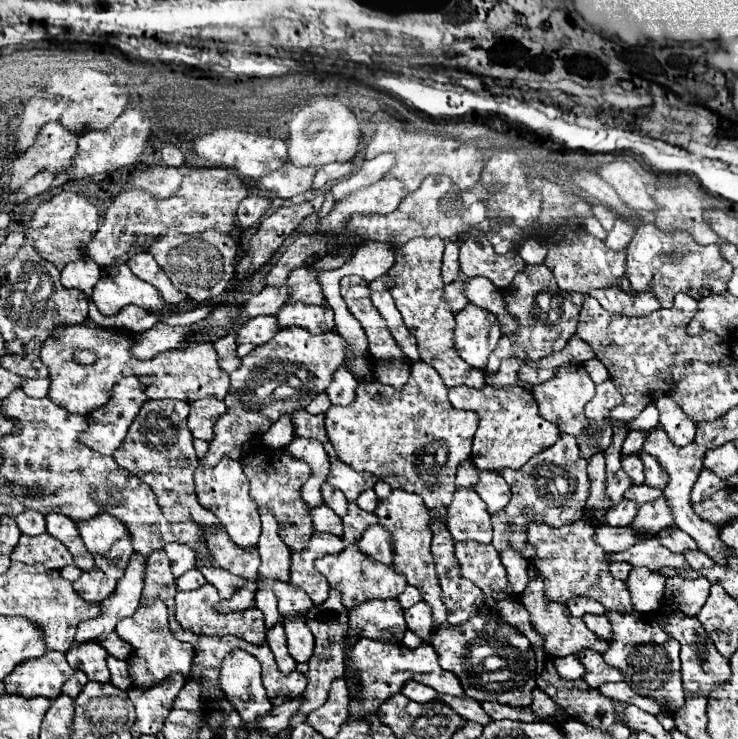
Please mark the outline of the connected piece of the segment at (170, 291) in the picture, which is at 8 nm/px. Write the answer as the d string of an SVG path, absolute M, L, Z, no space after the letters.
M141 252L141 254L133 256L127 264L129 264L129 268L131 268L141 280L147 280L147 282L153 284L153 286L161 292L161 296L163 296L165 302L169 302L169 304L179 304L181 300L187 298L185 294L181 294L179 290L173 288L171 280L165 276L165 272L161 270L161 266L153 260L153 256L151 256L149 252Z

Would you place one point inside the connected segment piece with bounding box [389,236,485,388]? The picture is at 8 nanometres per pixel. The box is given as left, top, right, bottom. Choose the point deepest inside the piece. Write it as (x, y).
(418, 290)

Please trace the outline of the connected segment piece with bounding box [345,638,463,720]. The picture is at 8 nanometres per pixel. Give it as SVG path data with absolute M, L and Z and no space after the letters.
M359 638L353 648L347 652L347 672L345 672L345 682L349 692L357 692L355 698L349 702L349 720L355 718L365 718L377 712L379 704L383 704L389 696L401 692L403 684L409 680L427 684L435 688L437 692L451 694L451 696L463 696L461 684L453 672L443 670L437 664L437 652L433 650L431 644L421 644L415 650L409 650L403 644L389 644L381 640L369 640L369 638Z

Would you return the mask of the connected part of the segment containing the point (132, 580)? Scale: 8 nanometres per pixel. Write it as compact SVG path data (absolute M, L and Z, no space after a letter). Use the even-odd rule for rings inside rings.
M133 554L127 564L125 576L117 584L117 590L113 592L113 596L101 602L101 614L93 620L83 620L77 626L77 634L71 648L77 648L77 644L95 640L101 634L113 632L119 620L131 616L139 608L143 578L145 578L145 556Z

